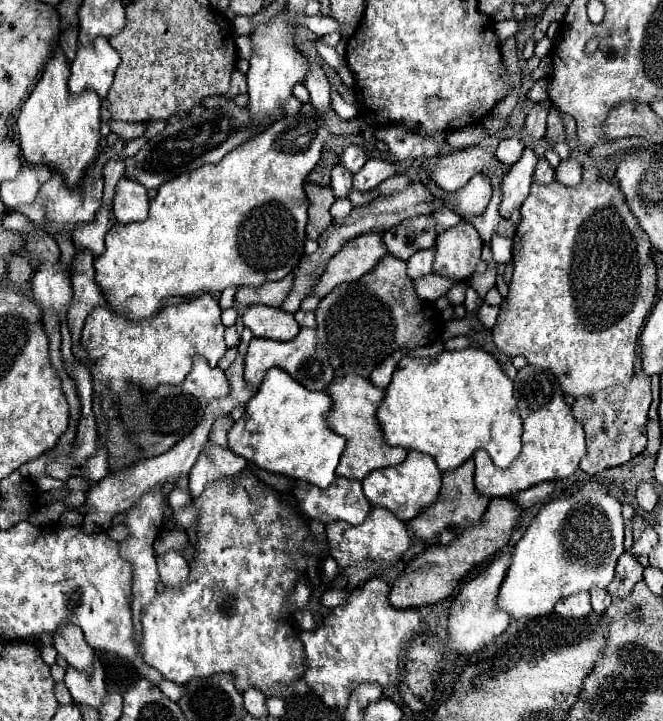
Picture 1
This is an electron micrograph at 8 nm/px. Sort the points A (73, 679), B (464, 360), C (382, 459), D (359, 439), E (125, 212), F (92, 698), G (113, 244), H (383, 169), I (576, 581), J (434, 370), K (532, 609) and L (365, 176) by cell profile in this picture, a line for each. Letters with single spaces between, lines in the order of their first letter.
A F
B J
C D
E
G
H L
I K

